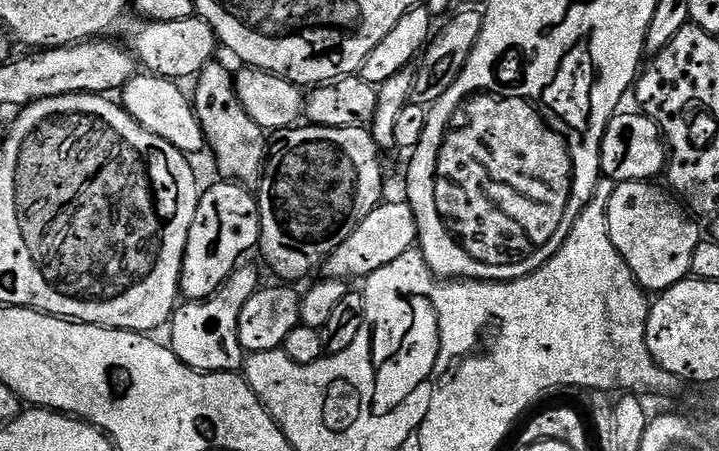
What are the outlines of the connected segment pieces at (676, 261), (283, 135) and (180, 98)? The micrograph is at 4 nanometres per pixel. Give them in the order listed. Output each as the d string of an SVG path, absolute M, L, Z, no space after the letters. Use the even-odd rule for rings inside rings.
M639 180L619 181L613 187L611 198L608 200L607 228L610 230L615 249L630 266L640 287L658 294L676 285L691 273L693 252L700 244L702 233L697 224L690 220L692 218L685 215L681 205L663 187L660 189L654 185Z
M293 126L284 129L283 132L275 133L273 142L270 144L270 151L266 156L266 163L261 171L258 181L258 203L260 206L260 243L258 252L264 255L266 263L272 267L272 272L276 276L281 276L281 281L296 282L292 280L300 280L303 276L308 276L312 271L319 269L327 260L328 255L334 250L338 250L338 246L342 246L342 242L346 242L346 238L350 238L350 234L354 234L354 230L364 221L365 216L371 214L376 207L381 204L384 192L384 168L380 165L381 149L377 148L371 131L367 127L357 126L354 128L318 128L315 126Z
M151 74L133 75L132 79L122 89L122 106L143 128L150 130L150 134L158 134L170 146L185 154L204 152L204 131L196 117L196 110L191 99L184 97L184 92L179 83L165 80L163 76Z

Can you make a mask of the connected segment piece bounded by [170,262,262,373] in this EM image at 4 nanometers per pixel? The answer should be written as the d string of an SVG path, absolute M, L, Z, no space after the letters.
M248 263L235 268L210 299L181 303L172 314L170 347L177 358L195 372L239 373L241 370L236 364L243 368L246 363L246 353L238 338L238 318L242 306L246 306L246 302L250 302L252 295L262 287L259 270Z

